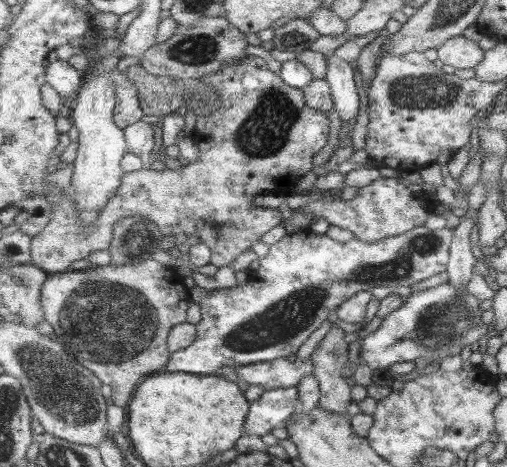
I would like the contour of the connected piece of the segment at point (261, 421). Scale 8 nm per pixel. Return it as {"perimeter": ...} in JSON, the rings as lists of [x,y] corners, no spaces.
{"perimeter":[[[298,387],[276,388],[266,391],[259,400],[251,404],[248,418],[248,433],[246,435],[268,435],[272,429],[276,429],[280,423],[288,422],[288,419],[297,416],[302,406],[302,397]]]}

